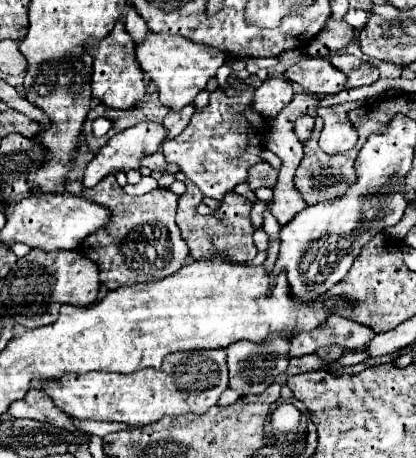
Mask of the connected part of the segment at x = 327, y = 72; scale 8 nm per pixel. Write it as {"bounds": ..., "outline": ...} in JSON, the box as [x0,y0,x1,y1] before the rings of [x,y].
{"bounds":[284,56,346,96],"outline":[[[304,56],[284,76],[290,82],[300,84],[306,92],[318,94],[318,96],[338,94],[346,88],[344,74],[340,74],[340,70],[336,70],[326,58]]]}

